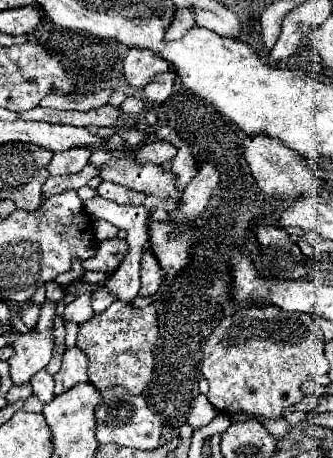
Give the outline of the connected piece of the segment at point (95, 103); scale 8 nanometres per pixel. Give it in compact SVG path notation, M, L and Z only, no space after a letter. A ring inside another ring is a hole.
M99 91L99 93L87 93L87 95L57 95L51 94L44 97L41 107L57 110L91 111L107 105L111 91Z

